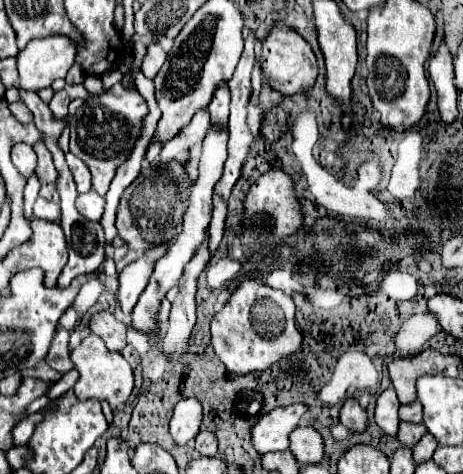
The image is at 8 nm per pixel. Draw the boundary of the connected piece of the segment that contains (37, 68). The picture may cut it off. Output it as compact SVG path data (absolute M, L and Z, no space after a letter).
M48 36L32 40L18 52L20 88L38 92L56 78L64 78L76 60L76 44L70 36Z

